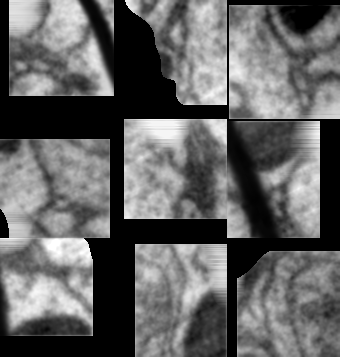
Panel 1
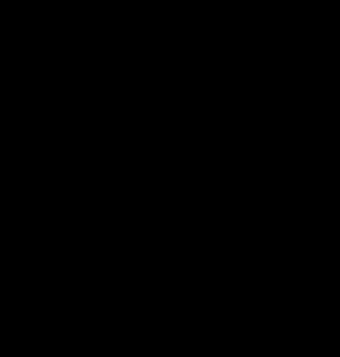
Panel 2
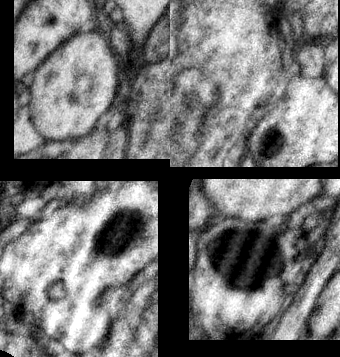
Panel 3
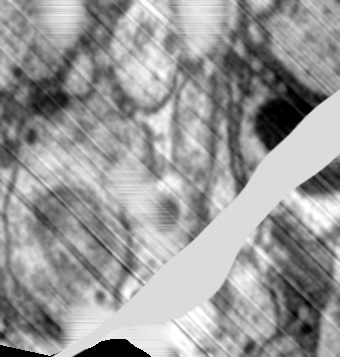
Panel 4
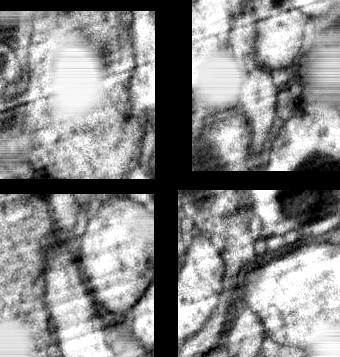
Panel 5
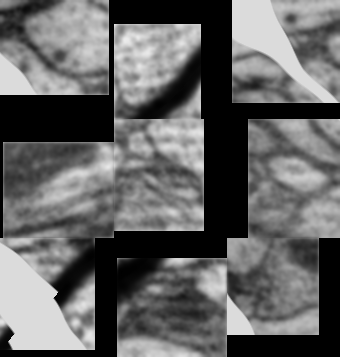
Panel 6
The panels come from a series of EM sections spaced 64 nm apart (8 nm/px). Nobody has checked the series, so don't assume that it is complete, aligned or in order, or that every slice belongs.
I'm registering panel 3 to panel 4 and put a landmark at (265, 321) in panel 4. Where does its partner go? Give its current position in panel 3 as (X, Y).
(16, 258)

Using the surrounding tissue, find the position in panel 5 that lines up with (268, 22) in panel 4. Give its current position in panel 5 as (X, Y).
(264, 299)

